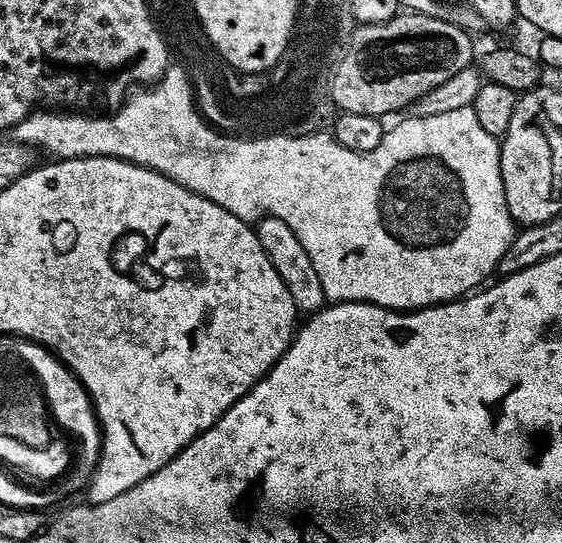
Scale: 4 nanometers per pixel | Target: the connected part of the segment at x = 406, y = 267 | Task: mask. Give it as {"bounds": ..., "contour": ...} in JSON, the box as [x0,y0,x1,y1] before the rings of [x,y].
{"bounds":[16,68,515,312],"contour":[[[169,68],[156,82],[133,92],[138,92],[138,94],[130,93],[112,113],[102,113],[105,114],[102,118],[88,118],[85,114],[40,114],[40,112],[34,112],[16,126],[16,141],[24,142],[25,145],[32,146],[38,151],[46,150],[49,156],[57,160],[62,158],[122,158],[140,166],[147,166],[150,170],[157,170],[169,178],[174,178],[189,190],[194,190],[207,200],[219,204],[219,208],[227,208],[244,222],[255,224],[261,218],[267,217],[283,220],[283,224],[287,224],[287,228],[291,228],[291,232],[295,232],[295,236],[299,236],[299,244],[303,244],[307,256],[311,256],[311,264],[315,264],[315,272],[319,272],[319,281],[323,283],[323,292],[330,303],[369,302],[373,306],[382,306],[388,310],[408,312],[423,310],[426,306],[439,306],[442,302],[452,302],[476,291],[486,281],[484,278],[489,273],[492,275],[496,271],[499,260],[503,260],[507,248],[513,242],[515,223],[511,212],[507,212],[507,196],[503,192],[501,143],[498,138],[491,136],[491,132],[483,132],[483,127],[479,124],[479,119],[475,117],[472,106],[454,108],[452,112],[442,112],[440,116],[402,117],[399,124],[386,129],[383,140],[379,140],[379,145],[376,148],[371,148],[371,152],[351,152],[351,148],[343,148],[343,144],[339,144],[325,132],[308,134],[296,140],[287,136],[283,140],[274,140],[274,142],[242,144],[232,141],[225,142],[224,139],[218,140],[207,129],[201,127],[201,122],[197,118],[193,118],[193,109],[191,109],[193,103],[187,100],[188,89],[183,83],[184,76],[178,76],[176,71]]]}

